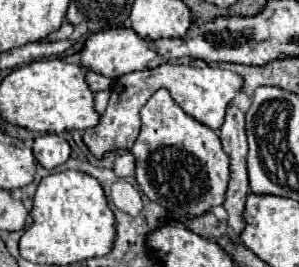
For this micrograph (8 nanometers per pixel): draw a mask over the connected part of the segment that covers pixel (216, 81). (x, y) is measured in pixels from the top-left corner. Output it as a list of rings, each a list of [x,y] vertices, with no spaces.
[[[162,63],[156,69],[134,71],[118,77],[110,91],[110,101],[106,111],[102,113],[102,119],[98,121],[96,127],[86,129],[82,137],[84,145],[96,159],[102,159],[106,153],[112,151],[126,151],[134,145],[140,133],[140,109],[156,89],[168,89],[174,103],[186,115],[194,117],[196,121],[200,121],[210,129],[220,129],[224,123],[228,103],[242,89],[242,79],[236,73],[220,67],[192,67],[192,65],[170,65],[170,63]]]

